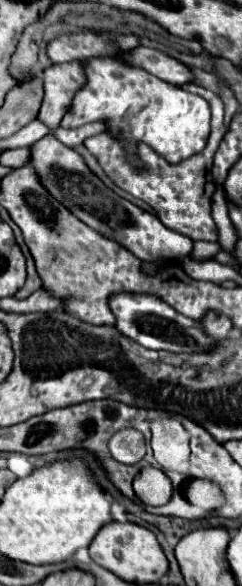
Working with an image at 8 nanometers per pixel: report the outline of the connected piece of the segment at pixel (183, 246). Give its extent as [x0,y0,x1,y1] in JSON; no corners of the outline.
[30,133,194,261]

